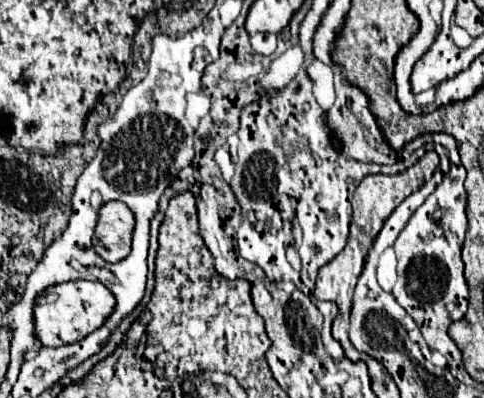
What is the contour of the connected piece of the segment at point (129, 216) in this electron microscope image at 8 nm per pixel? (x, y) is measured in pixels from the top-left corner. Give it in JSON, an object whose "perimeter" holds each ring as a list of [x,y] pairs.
{"perimeter":[[[108,201],[100,209],[98,225],[94,231],[94,249],[108,261],[118,263],[130,255],[134,233],[134,213],[122,201]]]}

